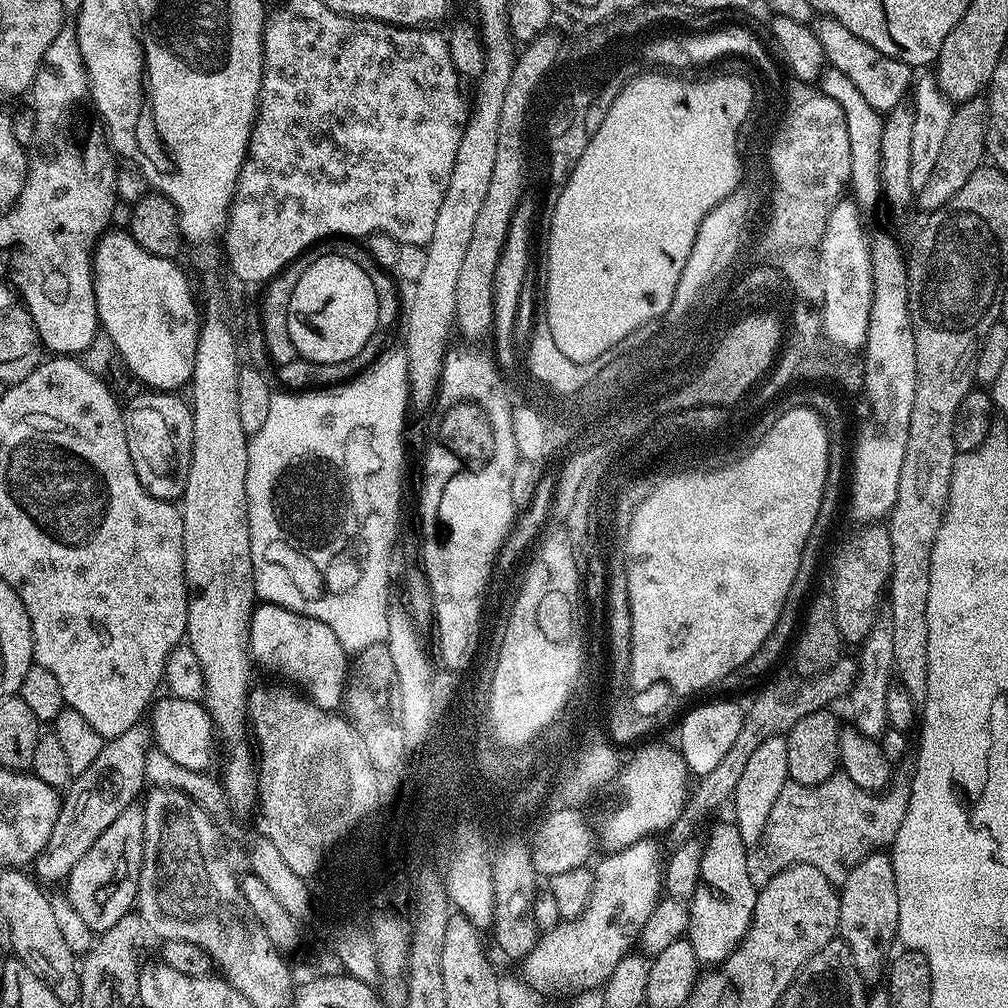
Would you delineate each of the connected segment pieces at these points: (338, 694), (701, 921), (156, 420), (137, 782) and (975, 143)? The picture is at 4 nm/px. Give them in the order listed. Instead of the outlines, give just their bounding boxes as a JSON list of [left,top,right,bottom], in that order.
[[249,603,350,712],[686,823,758,965],[122,390,194,501],[34,722,153,881],[918,95,988,213]]

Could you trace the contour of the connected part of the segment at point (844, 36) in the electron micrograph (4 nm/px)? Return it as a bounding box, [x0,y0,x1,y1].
[816,18,914,114]

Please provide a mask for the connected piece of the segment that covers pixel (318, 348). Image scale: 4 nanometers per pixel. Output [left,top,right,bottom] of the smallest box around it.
[288,254,378,364]

